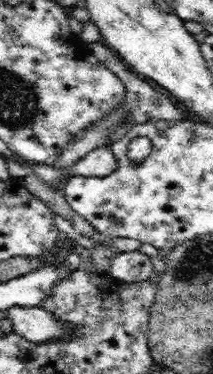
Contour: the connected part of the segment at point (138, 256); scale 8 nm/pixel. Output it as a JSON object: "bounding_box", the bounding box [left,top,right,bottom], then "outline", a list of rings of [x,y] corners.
{"bounding_box":[108,250,152,281],"outline":[[[135,250],[132,252],[118,252],[110,259],[108,274],[120,281],[144,281],[148,279],[152,270],[150,256]]]}

